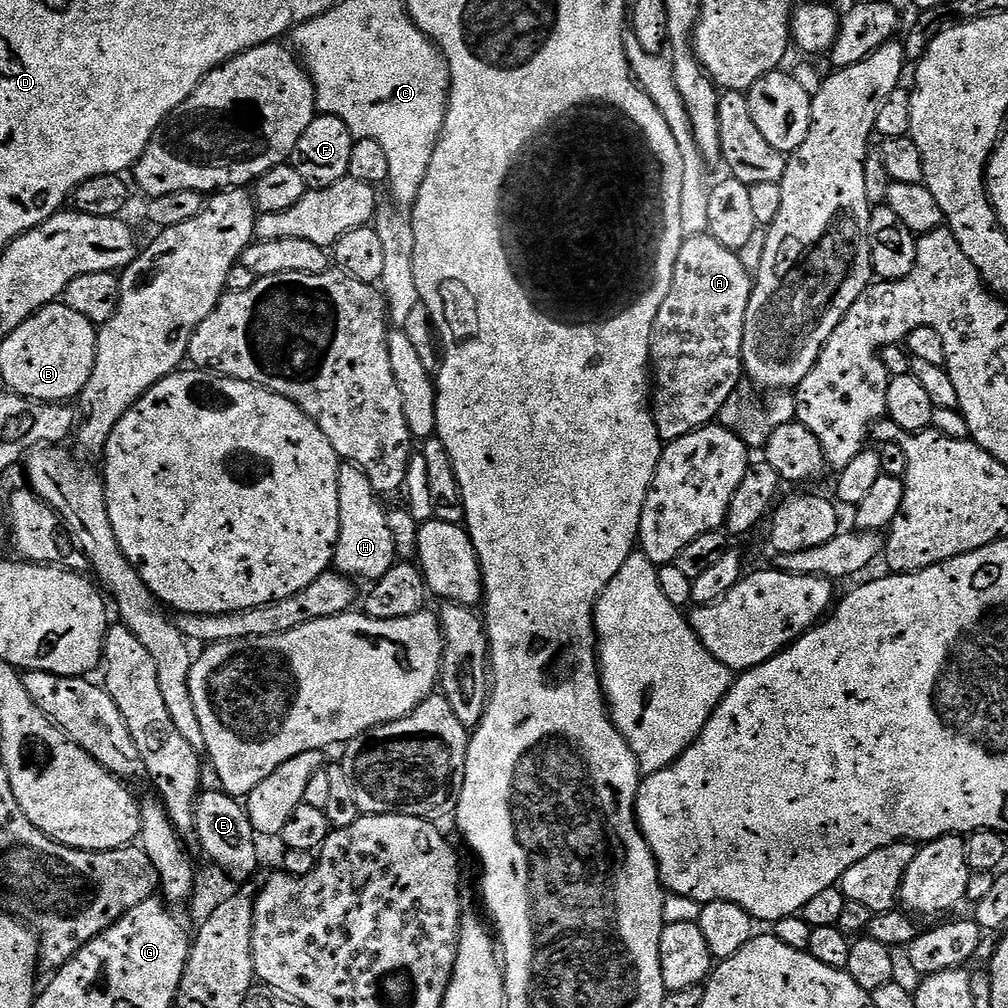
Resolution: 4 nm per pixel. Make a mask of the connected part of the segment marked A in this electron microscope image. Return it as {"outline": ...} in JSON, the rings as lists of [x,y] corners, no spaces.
{"outline":[[[710,235],[687,236],[678,250],[678,262],[674,262],[674,278],[670,282],[670,294],[654,318],[650,368],[654,373],[654,391],[650,396],[652,417],[661,441],[677,440],[699,428],[705,428],[719,417],[722,406],[741,387],[744,376],[742,358],[742,334],[746,326],[746,306],[750,306],[750,294],[754,276],[743,265],[739,252],[732,252],[718,238]]]}

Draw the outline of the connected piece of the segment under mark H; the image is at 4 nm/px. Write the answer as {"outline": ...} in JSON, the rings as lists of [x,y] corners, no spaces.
{"outline":[[[341,463],[338,474],[338,518],[340,533],[336,543],[335,571],[351,576],[357,581],[374,582],[397,563],[394,534],[390,534],[390,522],[386,508],[380,505],[381,497],[370,486],[370,478],[358,466]]]}

